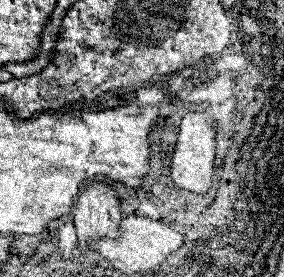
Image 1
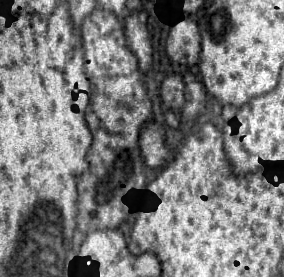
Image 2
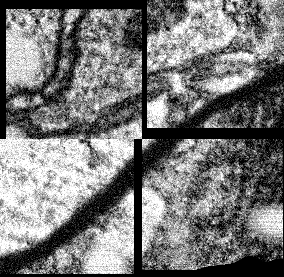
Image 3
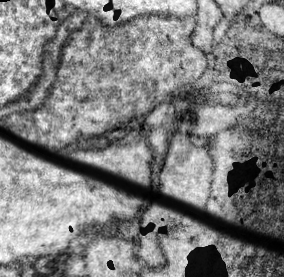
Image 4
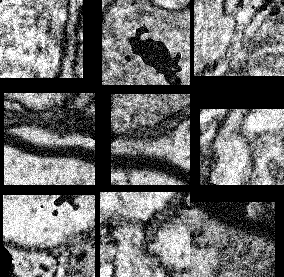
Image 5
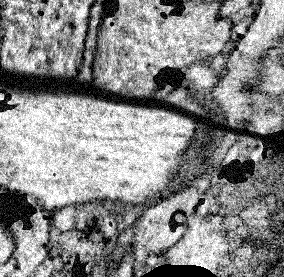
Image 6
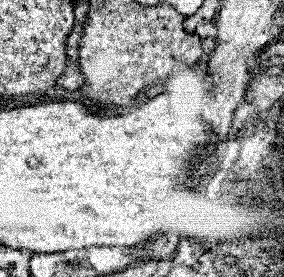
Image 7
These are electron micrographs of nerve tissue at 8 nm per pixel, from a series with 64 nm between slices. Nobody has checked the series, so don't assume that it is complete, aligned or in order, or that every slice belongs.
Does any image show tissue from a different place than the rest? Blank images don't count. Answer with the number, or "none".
2

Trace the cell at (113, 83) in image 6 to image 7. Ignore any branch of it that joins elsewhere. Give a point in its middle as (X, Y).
(126, 47)

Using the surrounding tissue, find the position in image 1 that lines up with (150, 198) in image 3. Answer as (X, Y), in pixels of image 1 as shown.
(168, 238)

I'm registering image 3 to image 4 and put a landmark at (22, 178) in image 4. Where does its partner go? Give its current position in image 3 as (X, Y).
(20, 166)

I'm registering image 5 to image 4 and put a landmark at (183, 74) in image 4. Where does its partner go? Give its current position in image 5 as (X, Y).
(217, 44)

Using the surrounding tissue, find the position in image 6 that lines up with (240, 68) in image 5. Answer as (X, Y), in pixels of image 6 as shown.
(235, 63)

